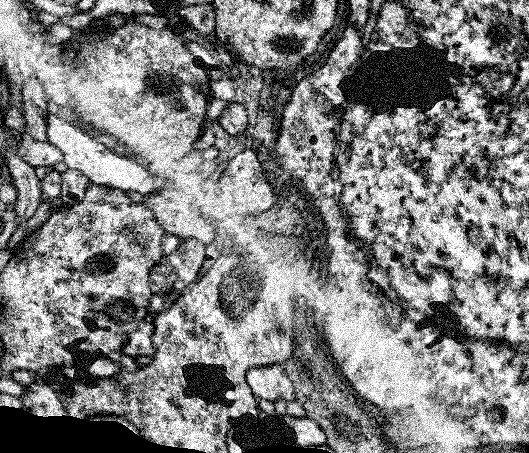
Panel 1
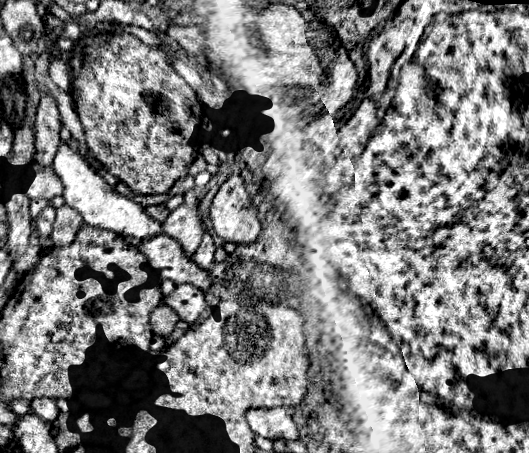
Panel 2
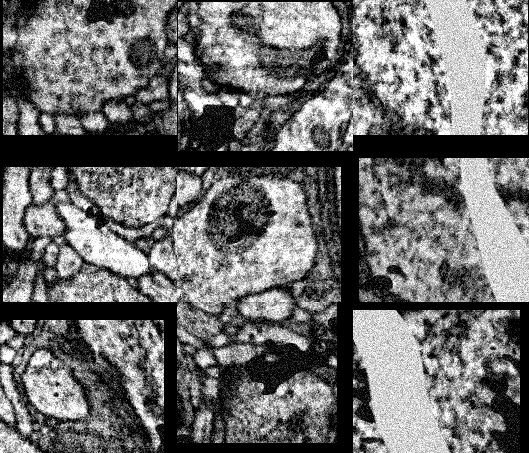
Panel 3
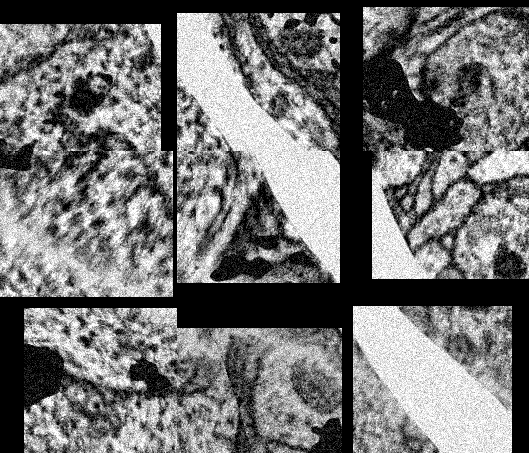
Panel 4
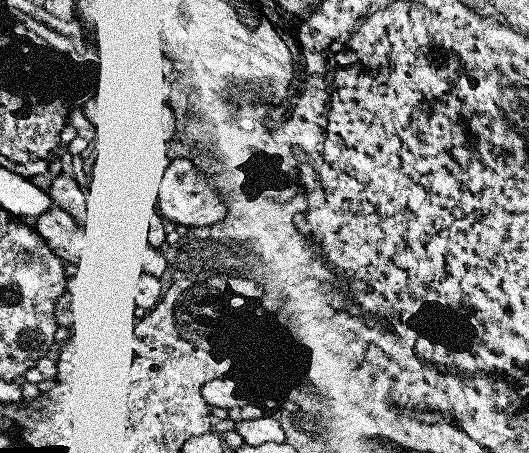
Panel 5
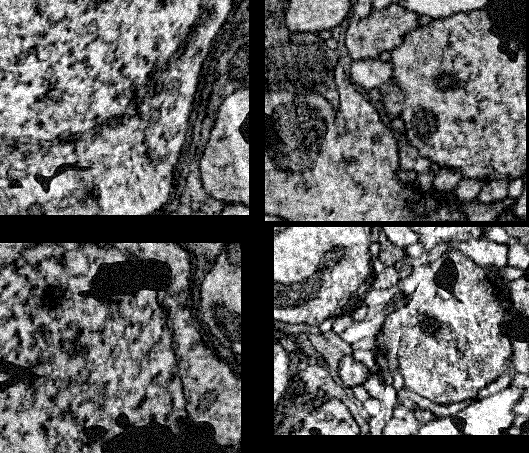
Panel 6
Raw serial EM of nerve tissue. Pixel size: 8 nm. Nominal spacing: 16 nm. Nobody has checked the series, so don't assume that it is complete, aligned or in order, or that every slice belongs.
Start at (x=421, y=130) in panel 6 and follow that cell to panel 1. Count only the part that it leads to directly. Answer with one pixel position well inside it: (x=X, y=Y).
(x=75, y=281)

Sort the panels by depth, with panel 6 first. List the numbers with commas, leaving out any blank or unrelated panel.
6, 3, 5, 4, 2, 1

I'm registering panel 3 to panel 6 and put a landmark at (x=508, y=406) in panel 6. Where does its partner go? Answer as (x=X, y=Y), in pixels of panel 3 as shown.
(x=73, y=224)

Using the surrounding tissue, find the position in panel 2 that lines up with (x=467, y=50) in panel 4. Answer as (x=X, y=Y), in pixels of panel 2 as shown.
(x=158, y=78)

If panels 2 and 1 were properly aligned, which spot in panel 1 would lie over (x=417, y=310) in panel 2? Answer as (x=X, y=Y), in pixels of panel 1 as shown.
(x=413, y=227)

